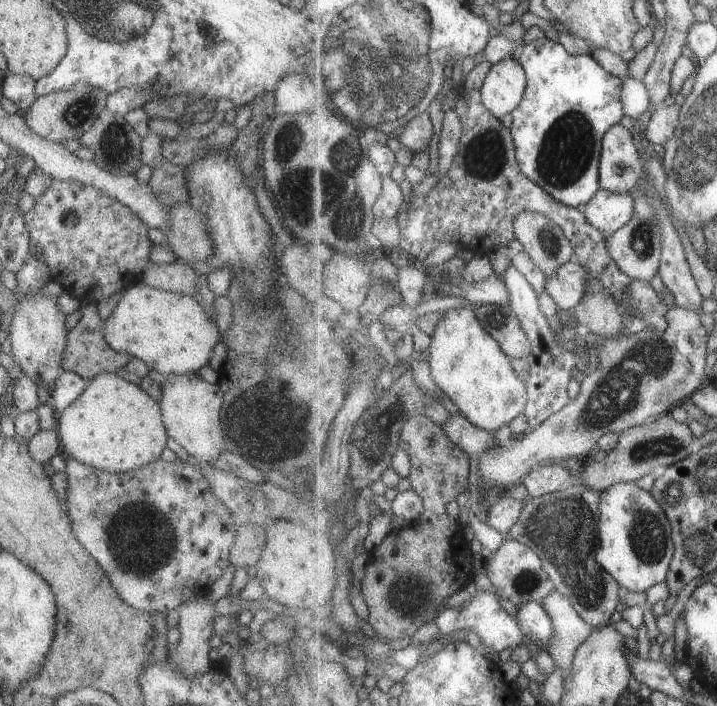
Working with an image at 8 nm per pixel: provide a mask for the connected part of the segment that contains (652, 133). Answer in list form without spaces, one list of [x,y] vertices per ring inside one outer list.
[[[674,104],[654,112],[653,119],[647,128],[646,138],[652,145],[666,147],[666,145],[676,136],[682,106]]]

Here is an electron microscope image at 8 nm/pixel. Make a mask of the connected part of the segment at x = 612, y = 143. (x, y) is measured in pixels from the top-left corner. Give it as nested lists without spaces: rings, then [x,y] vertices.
[[[621,124],[613,126],[604,137],[600,163],[601,189],[630,193],[640,182],[644,162],[639,156],[631,130]]]

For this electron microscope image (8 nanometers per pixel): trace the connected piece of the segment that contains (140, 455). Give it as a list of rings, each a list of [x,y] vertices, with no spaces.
[[[102,373],[87,382],[87,387],[83,392],[81,392],[81,394],[79,394],[79,396],[77,396],[77,398],[75,398],[75,400],[73,400],[61,413],[56,413],[56,426],[57,429],[55,432],[61,443],[61,448],[63,448],[63,452],[65,452],[68,457],[73,458],[76,462],[79,462],[84,466],[109,473],[134,472],[135,470],[142,468],[144,465],[147,465],[149,462],[160,459],[160,454],[163,449],[166,448],[166,442],[168,439],[162,424],[162,415],[158,403],[149,398],[138,385],[126,382],[115,373]]]

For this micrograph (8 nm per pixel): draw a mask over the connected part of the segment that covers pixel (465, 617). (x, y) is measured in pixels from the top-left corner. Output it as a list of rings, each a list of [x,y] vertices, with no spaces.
[[[490,588],[487,591],[475,593],[471,601],[466,603],[462,608],[449,608],[443,610],[437,617],[438,629],[443,634],[451,634],[451,632],[464,630],[469,633],[477,634],[481,638],[484,648],[496,651],[497,653],[503,652],[505,648],[514,649],[519,644],[526,645],[528,650],[533,650],[532,641],[523,633],[521,626],[515,618],[511,618],[499,603],[496,598],[495,592],[492,593]]]

